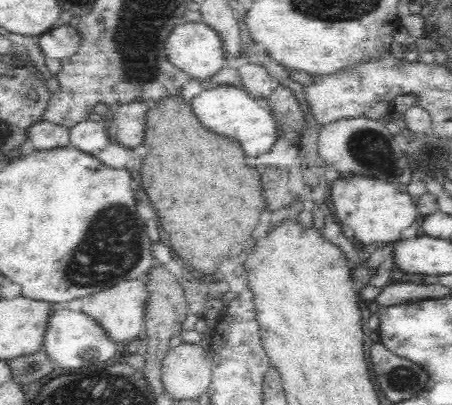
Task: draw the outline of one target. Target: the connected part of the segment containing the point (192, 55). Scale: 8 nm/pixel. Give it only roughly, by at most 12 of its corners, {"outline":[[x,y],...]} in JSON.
{"outline":[[204,22],[177,24],[169,61],[190,79],[228,66],[221,33]]}

